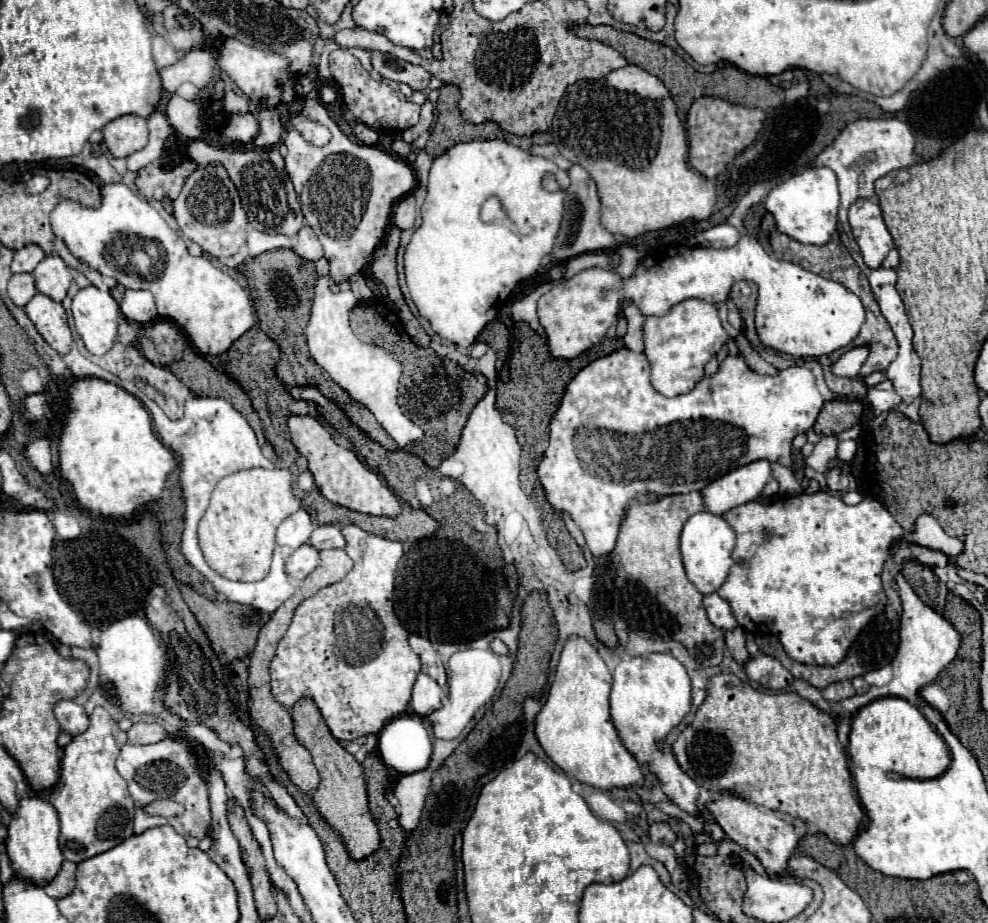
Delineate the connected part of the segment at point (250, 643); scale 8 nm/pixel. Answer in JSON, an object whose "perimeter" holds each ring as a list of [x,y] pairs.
{"perimeter":[[[180,584],[180,592],[182,592],[184,602],[192,610],[192,614],[196,616],[198,624],[202,626],[202,630],[210,638],[210,644],[212,644],[212,648],[218,654],[222,664],[228,664],[228,662],[232,662],[236,658],[242,658],[242,656],[248,656],[254,650],[258,632],[270,618],[266,612],[254,610],[254,608],[244,606],[244,604],[236,604],[236,602],[218,602],[218,600],[212,602],[212,600],[206,600],[204,596],[194,592],[186,584]]]}

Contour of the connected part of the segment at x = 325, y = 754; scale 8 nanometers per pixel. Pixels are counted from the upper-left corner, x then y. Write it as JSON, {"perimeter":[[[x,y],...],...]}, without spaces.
{"perimeter":[[[310,698],[298,700],[292,706],[290,716],[294,720],[294,732],[296,732],[298,742],[302,742],[302,746],[306,746],[310,750],[310,754],[314,756],[314,764],[320,772],[320,786],[312,792],[314,804],[318,806],[320,814],[330,822],[330,826],[334,826],[334,830],[338,830],[338,834],[342,834],[342,840],[346,842],[350,856],[354,860],[366,858],[368,854],[378,850],[380,836],[378,836],[378,826],[368,808],[366,780],[364,780],[362,766],[332,736],[320,710],[316,708],[314,700],[310,700]]]}

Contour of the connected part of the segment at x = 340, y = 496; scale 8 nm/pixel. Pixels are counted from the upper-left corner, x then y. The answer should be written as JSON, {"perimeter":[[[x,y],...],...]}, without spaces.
{"perimeter":[[[290,416],[288,428],[290,428],[290,436],[292,436],[296,450],[304,458],[308,458],[308,468],[314,474],[316,486],[330,502],[352,508],[362,514],[374,514],[374,516],[396,518],[402,512],[399,498],[392,492],[385,480],[368,466],[364,466],[352,450],[338,446],[332,434],[326,428],[322,428],[316,418]]]}

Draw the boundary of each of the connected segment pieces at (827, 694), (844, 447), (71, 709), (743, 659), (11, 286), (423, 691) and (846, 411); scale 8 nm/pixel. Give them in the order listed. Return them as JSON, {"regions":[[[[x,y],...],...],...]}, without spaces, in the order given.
{"regions":[[[[842,680],[842,682],[834,682],[830,686],[826,686],[822,690],[822,696],[828,700],[828,702],[840,702],[840,700],[846,700],[846,698],[852,698],[856,692],[850,684],[850,680]]],[[[844,440],[844,442],[840,442],[838,458],[844,460],[844,462],[850,462],[854,458],[854,454],[856,454],[856,448],[858,448],[856,440]]],[[[64,700],[56,704],[56,720],[60,722],[62,730],[70,736],[78,736],[88,728],[88,716],[82,706],[78,706],[72,700]]],[[[738,626],[738,628],[728,630],[724,636],[726,636],[726,646],[732,652],[734,660],[740,662],[740,664],[746,664],[750,660],[750,654],[746,650],[746,634],[744,634],[744,630]]],[[[30,272],[14,274],[8,282],[8,296],[16,306],[26,306],[26,302],[30,302],[30,298],[34,298],[36,292],[36,282]]],[[[418,674],[412,688],[412,710],[422,716],[430,716],[438,706],[442,706],[444,690],[426,674]]],[[[830,400],[822,406],[814,424],[814,432],[824,436],[840,434],[852,428],[860,416],[862,416],[862,404],[858,400],[848,400],[848,402]]]]}

